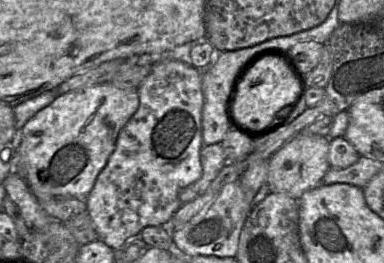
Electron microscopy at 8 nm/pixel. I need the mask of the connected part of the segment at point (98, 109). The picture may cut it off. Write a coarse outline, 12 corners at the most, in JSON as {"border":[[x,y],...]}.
{"border":[[137,88],[58,95],[21,129],[32,192],[85,199]]}

